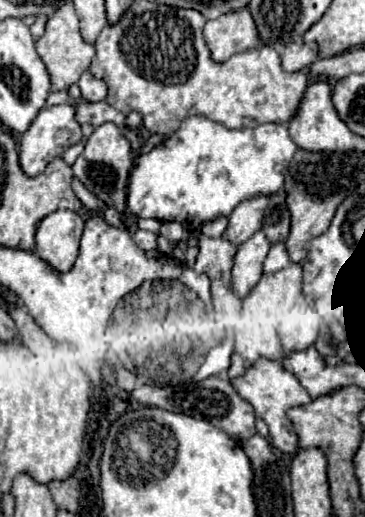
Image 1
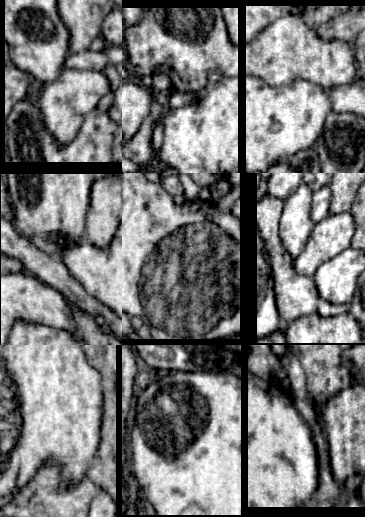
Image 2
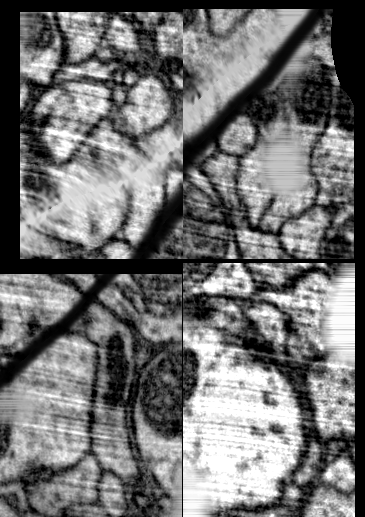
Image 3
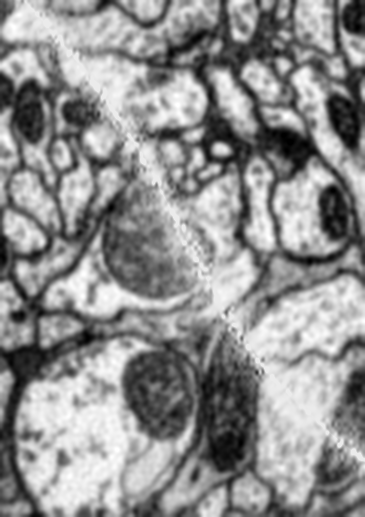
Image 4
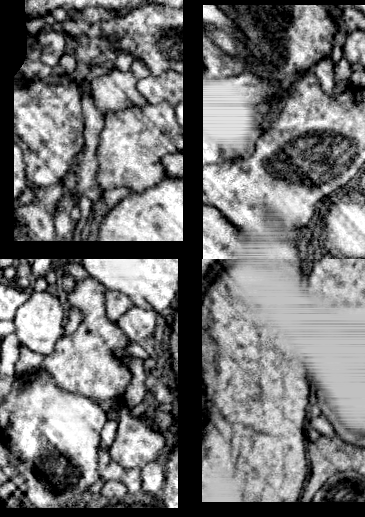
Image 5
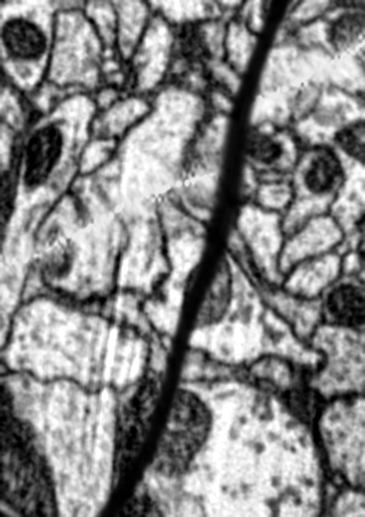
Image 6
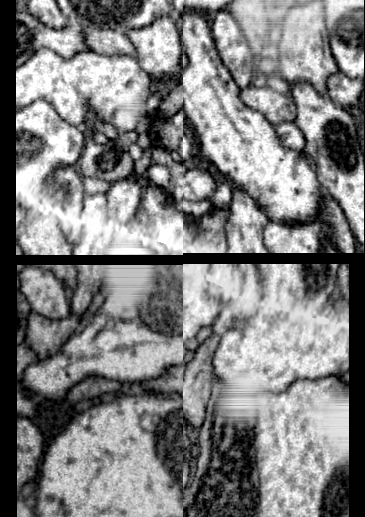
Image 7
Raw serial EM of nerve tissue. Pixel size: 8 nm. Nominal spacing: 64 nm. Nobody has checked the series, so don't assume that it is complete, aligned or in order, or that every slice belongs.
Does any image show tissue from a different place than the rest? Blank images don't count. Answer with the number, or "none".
5

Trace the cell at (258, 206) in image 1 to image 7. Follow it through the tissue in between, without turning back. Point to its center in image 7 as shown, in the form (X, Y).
(124, 198)

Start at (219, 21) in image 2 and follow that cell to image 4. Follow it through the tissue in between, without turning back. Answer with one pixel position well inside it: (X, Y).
(193, 7)

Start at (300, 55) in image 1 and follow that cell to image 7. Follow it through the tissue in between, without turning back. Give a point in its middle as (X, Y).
(40, 5)

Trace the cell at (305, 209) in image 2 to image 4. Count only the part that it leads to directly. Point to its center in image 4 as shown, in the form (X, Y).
(76, 189)

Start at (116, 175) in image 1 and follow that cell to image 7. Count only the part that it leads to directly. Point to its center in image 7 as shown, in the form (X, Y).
(277, 108)

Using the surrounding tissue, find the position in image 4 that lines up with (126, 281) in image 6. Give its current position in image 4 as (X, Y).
(267, 254)

